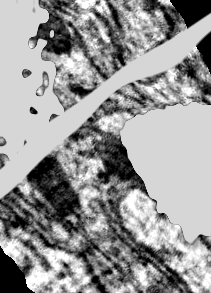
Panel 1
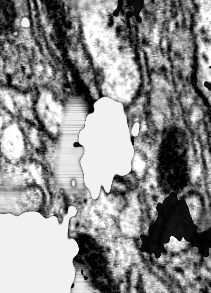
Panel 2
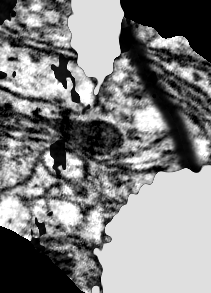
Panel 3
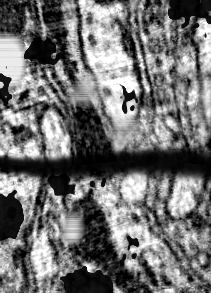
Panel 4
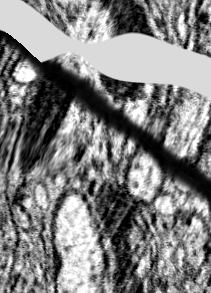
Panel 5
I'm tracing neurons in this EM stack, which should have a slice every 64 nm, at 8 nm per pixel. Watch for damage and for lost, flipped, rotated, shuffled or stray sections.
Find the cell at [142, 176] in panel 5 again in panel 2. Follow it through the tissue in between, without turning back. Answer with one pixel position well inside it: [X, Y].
[50, 111]

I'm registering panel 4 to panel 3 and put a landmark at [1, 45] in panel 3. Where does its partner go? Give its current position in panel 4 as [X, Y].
[116, 17]

